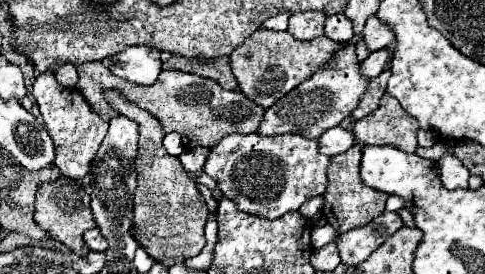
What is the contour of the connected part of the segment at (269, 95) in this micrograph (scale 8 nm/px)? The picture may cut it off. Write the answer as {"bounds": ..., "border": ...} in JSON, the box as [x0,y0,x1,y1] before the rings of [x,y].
{"bounds":[229,29,370,109],"border":[[[257,29],[255,33],[251,33],[251,37],[247,37],[231,53],[229,61],[231,61],[231,71],[239,83],[239,91],[253,103],[261,105],[263,109],[269,109],[273,103],[277,103],[281,97],[285,97],[293,87],[297,87],[299,83],[309,79],[309,75],[313,75],[313,71],[327,67],[331,57],[341,47],[347,47],[351,43],[356,46],[358,61],[363,62],[370,52],[363,41],[362,33],[354,35],[347,43],[337,43],[323,35],[317,39],[299,41],[299,39],[293,39],[293,35],[289,35],[287,31],[279,33],[279,31]]]}

